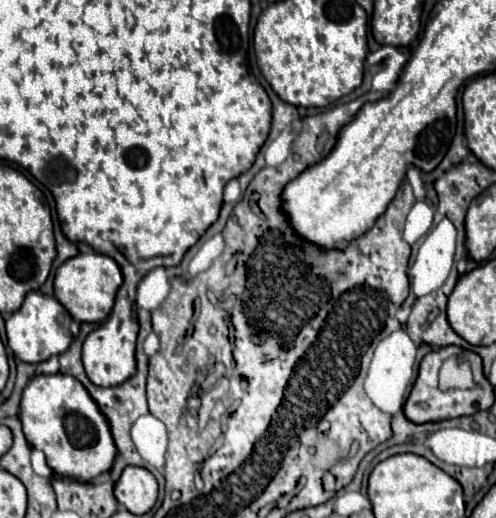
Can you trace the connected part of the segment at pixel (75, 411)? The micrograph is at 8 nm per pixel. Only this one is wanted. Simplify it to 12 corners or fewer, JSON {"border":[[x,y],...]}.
{"border":[[35,375],[19,419],[55,475],[111,467],[107,419],[75,377]]}

